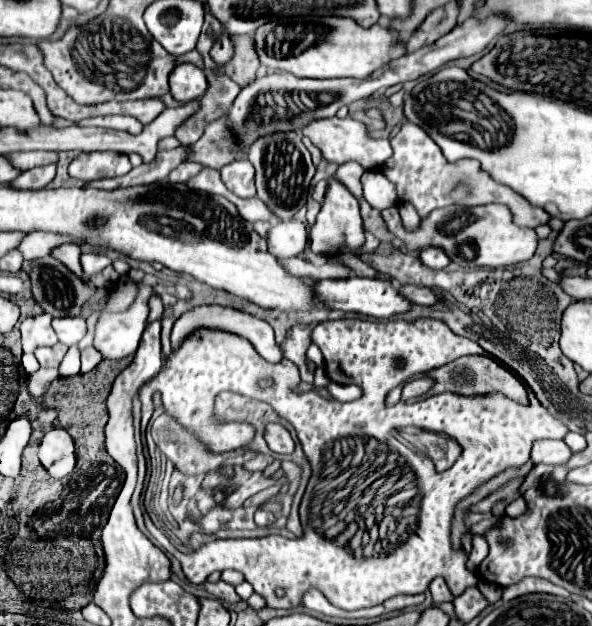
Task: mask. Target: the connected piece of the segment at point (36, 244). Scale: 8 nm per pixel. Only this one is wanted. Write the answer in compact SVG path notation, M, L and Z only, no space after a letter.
M30 232L30 234L26 234L26 238L22 238L22 244L18 244L18 250L22 252L24 260L36 260L36 258L48 256L52 248L56 248L64 242L82 244L82 240L72 240L68 236L60 236L60 234L52 234L52 232Z

